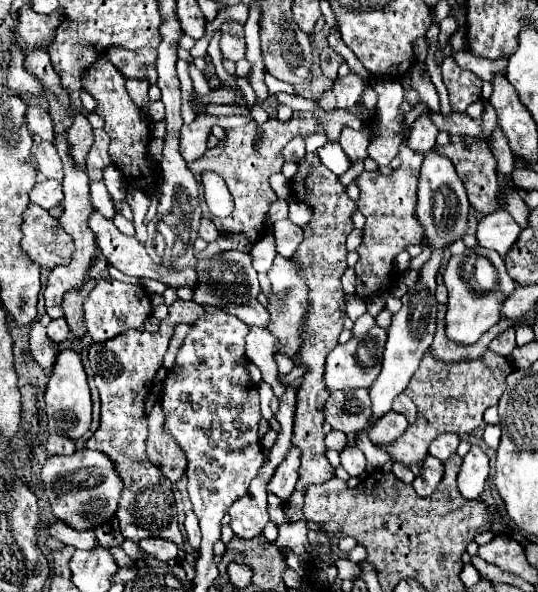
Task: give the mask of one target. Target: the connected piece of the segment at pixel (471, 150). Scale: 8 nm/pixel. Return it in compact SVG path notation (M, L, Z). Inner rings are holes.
M487 104L485 112L483 112L483 132L477 136L477 140L475 140L473 144L467 144L467 142L461 140L461 142L457 142L457 144L437 146L437 150L439 150L443 156L447 156L447 158L453 160L453 164L455 164L455 168L457 168L457 174L459 174L459 178L461 178L463 184L465 184L469 204L471 204L471 208L473 208L477 214L481 214L481 216L493 214L493 212L497 212L497 210L501 210L501 208L505 206L505 202L503 202L501 196L503 196L503 192L505 192L507 188L509 188L509 190L517 190L517 186L513 184L511 176L505 178L505 184L501 184L501 180L497 178L497 160L495 160L495 156L493 156L493 152L491 152L491 148L489 148L489 138L491 138L491 134L493 134L495 128L497 128L497 114L495 114L493 106Z

